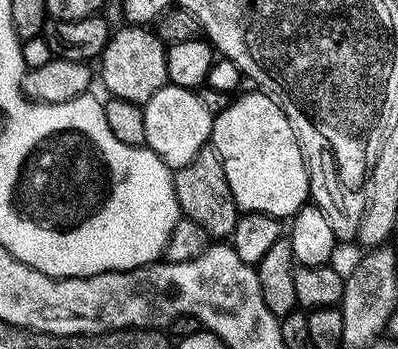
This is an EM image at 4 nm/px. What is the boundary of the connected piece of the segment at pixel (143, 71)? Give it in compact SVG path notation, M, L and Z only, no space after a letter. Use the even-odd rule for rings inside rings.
M125 24L110 35L99 57L99 80L105 83L108 95L114 100L146 104L169 83L167 78L167 44L153 33L154 29L139 24Z

